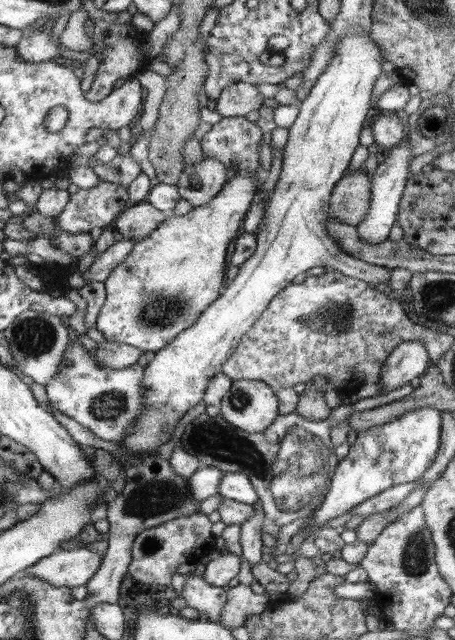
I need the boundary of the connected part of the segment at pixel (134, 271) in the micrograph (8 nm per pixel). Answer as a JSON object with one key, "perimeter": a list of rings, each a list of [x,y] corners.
{"perimeter":[[[236,174],[231,181],[203,206],[198,206],[185,215],[170,212],[166,220],[143,240],[137,241],[132,252],[119,268],[103,281],[106,299],[96,321],[96,329],[103,333],[106,341],[127,344],[146,352],[158,353],[175,341],[181,333],[193,326],[208,306],[216,302],[225,278],[227,248],[229,242],[239,234],[243,216],[252,205],[255,188],[261,188],[255,174]]]}

